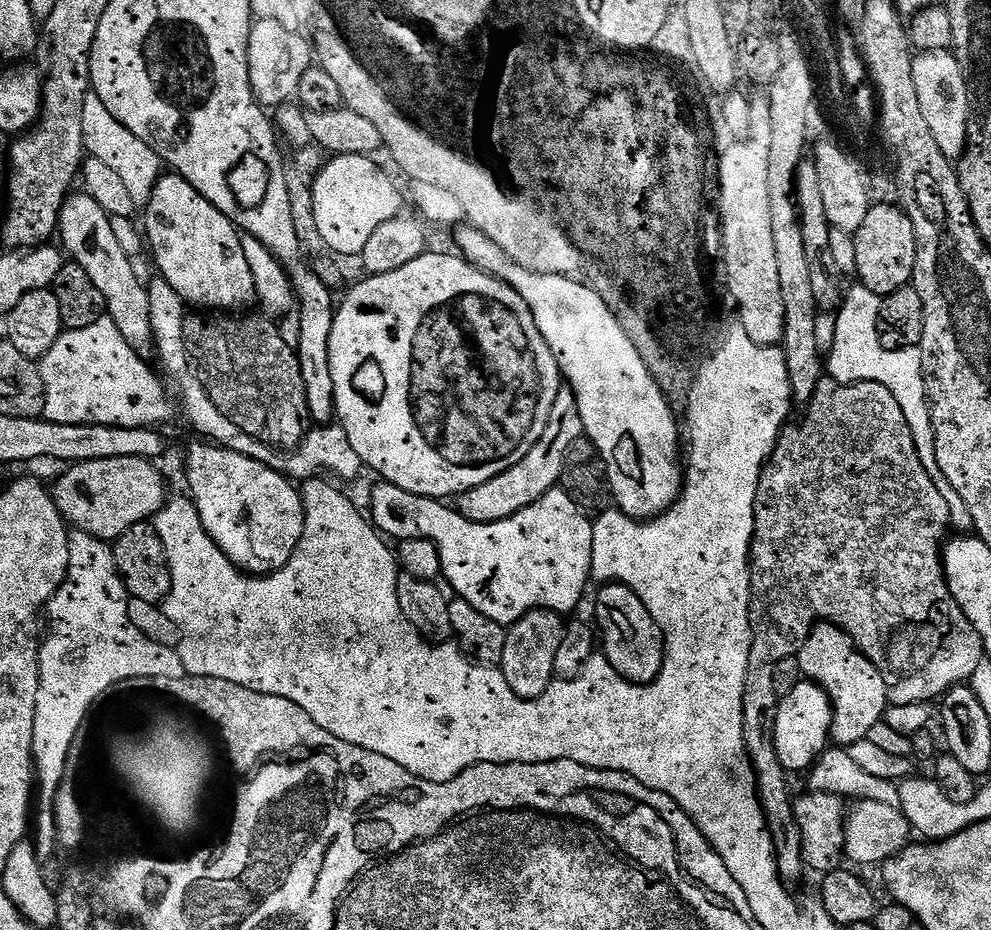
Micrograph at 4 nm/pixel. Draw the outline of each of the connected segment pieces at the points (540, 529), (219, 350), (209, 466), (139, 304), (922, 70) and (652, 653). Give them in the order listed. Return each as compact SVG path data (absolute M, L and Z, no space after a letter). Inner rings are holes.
M376 482L372 488L372 512L370 511L370 519L377 529L385 537L391 538L393 541L409 540L410 538L418 538L419 540L429 540L434 542L434 546L438 550L438 558L440 559L440 570L443 579L448 579L447 587L456 591L455 595L461 600L470 602L470 606L474 606L474 610L478 610L478 614L482 614L486 618L490 618L494 622L505 626L511 626L519 622L527 612L535 612L543 610L546 612L559 612L561 614L569 614L580 604L580 599L584 596L584 591L590 585L590 577L592 575L592 543L594 542L594 534L592 533L593 521L573 502L564 491L563 487L557 486L551 488L545 496L538 498L538 502L534 502L530 506L526 506L522 510L518 510L518 514L514 514L505 520L498 522L490 522L483 524L482 522L470 522L470 518L466 518L455 507L447 508L443 499L434 496L423 496L422 494L410 494L406 490L402 490L402 486L394 486L387 482Z
M188 314L184 317L184 345L186 346L188 359L192 363L194 375L197 376L200 380L200 385L206 390L208 400L214 402L214 406L218 406L218 410L222 410L222 414L226 414L226 418L230 418L230 422L234 422L234 426L238 426L238 430L250 434L250 438L254 438L263 444L268 444L271 448L279 448L281 450L295 449L309 431L310 417L308 415L308 403L306 402L306 382L302 382L302 366L296 357L295 348L286 346L282 340L281 325L275 319L263 314L257 314L257 316L248 316L252 314L196 315L200 316Z
M199 442L188 448L188 488L190 499L196 505L206 526L206 534L214 538L226 558L235 562L241 572L254 576L269 576L271 572L282 570L294 554L304 529L304 498L301 489L289 480L283 472L266 466L249 456L238 454L219 444Z
M86 194L69 195L60 211L60 227L58 229L58 240L63 251L82 270L86 270L87 276L94 281L94 286L98 286L98 291L104 299L107 319L126 338L126 342L137 354L151 353L154 348L152 338L152 319L149 316L148 289L136 277L136 268L133 257L122 250L122 245L118 243L118 237L110 226L112 217L94 198Z
M951 51L919 53L914 59L914 86L918 90L918 106L922 106L926 123L938 141L938 150L942 150L948 160L959 161L964 155L964 147L968 141L968 87L955 55Z
M608 582L596 596L598 636L604 640L603 659L614 666L616 673L631 684L651 684L658 678L664 665L664 631L658 626L653 609L634 594L625 584Z

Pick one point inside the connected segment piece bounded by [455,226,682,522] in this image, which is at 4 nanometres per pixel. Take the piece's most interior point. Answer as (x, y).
(625, 414)

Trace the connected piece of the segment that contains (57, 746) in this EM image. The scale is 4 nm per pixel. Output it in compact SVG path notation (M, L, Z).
M73 531L68 541L70 542L68 573L46 609L46 635L40 645L38 706L34 706L32 743L34 776L39 783L41 780L44 784L52 785L63 778L70 746L86 714L91 708L97 707L101 698L107 697L125 680L140 680L151 676L168 676L171 680L177 680L186 674L182 658L176 648L158 646L158 642L150 642L146 634L134 630L128 613L130 597L124 588L122 578L116 572L113 545L78 531Z

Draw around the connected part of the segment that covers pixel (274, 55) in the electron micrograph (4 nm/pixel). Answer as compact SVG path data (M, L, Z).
M256 20L250 30L248 43L248 65L250 66L250 86L258 103L265 109L275 110L295 97L302 74L313 67L314 48L300 37L299 31L281 26L278 22Z

